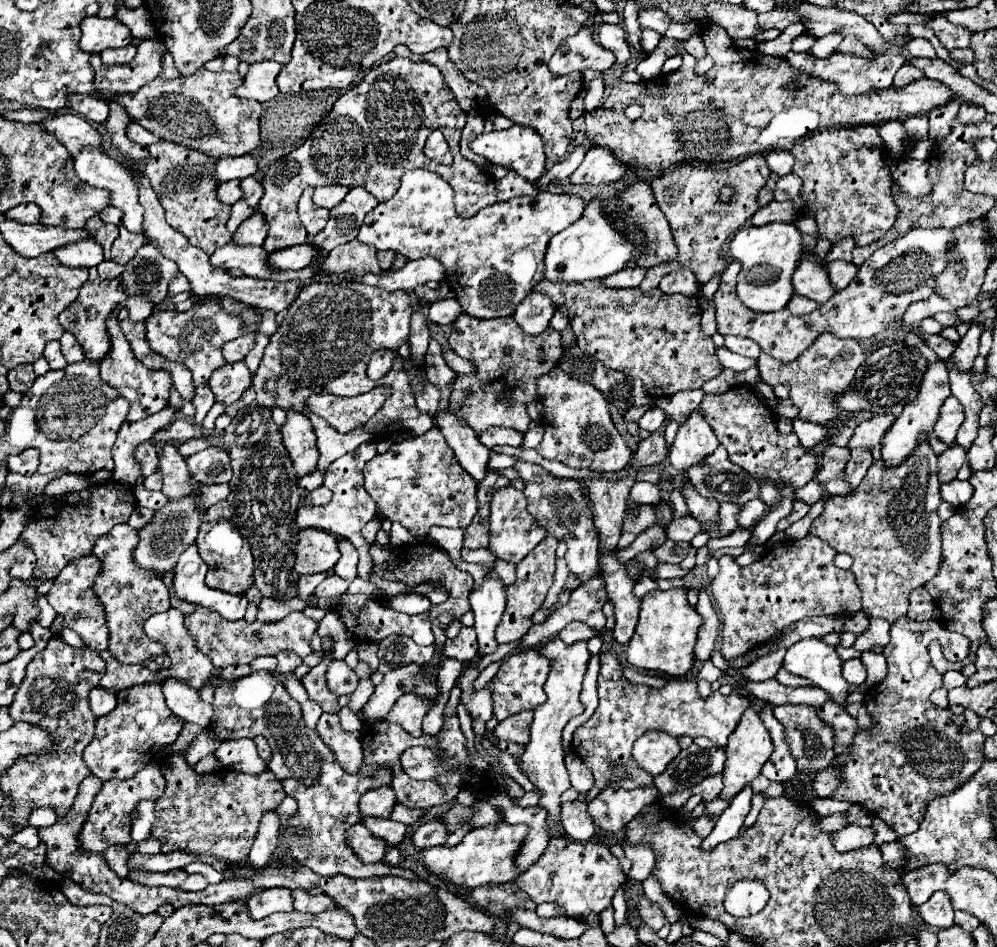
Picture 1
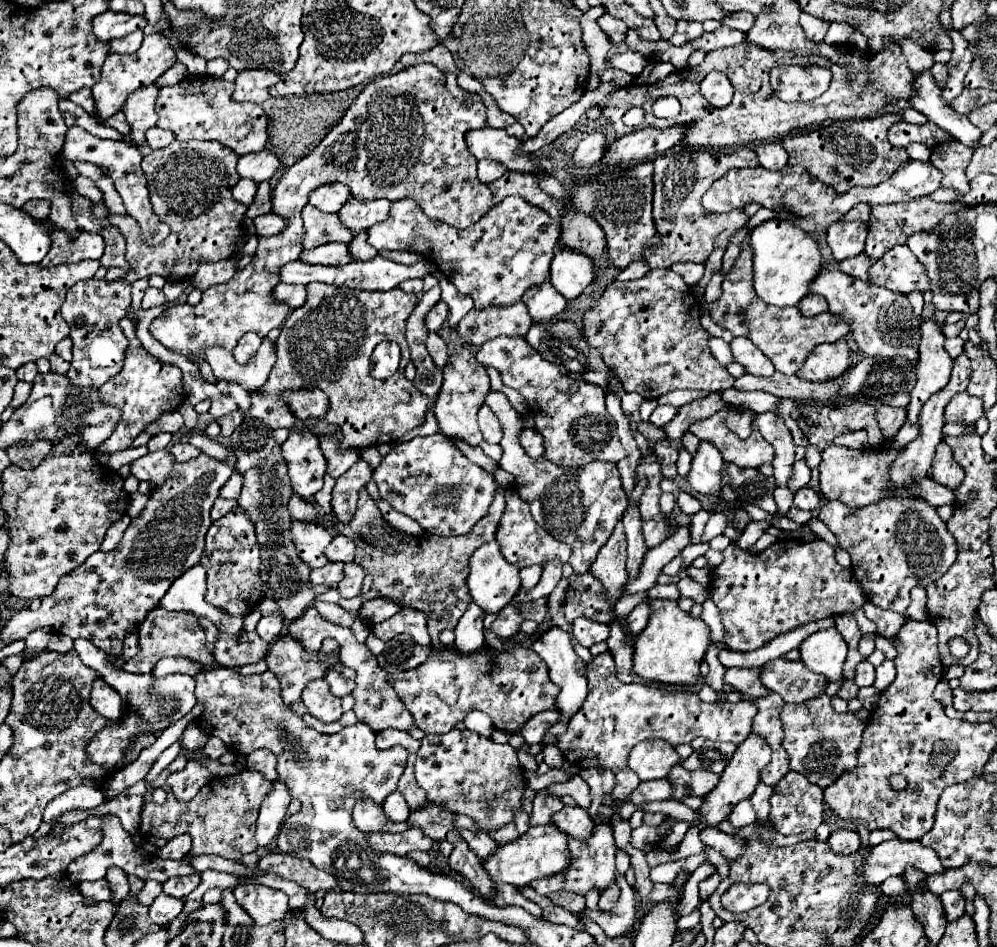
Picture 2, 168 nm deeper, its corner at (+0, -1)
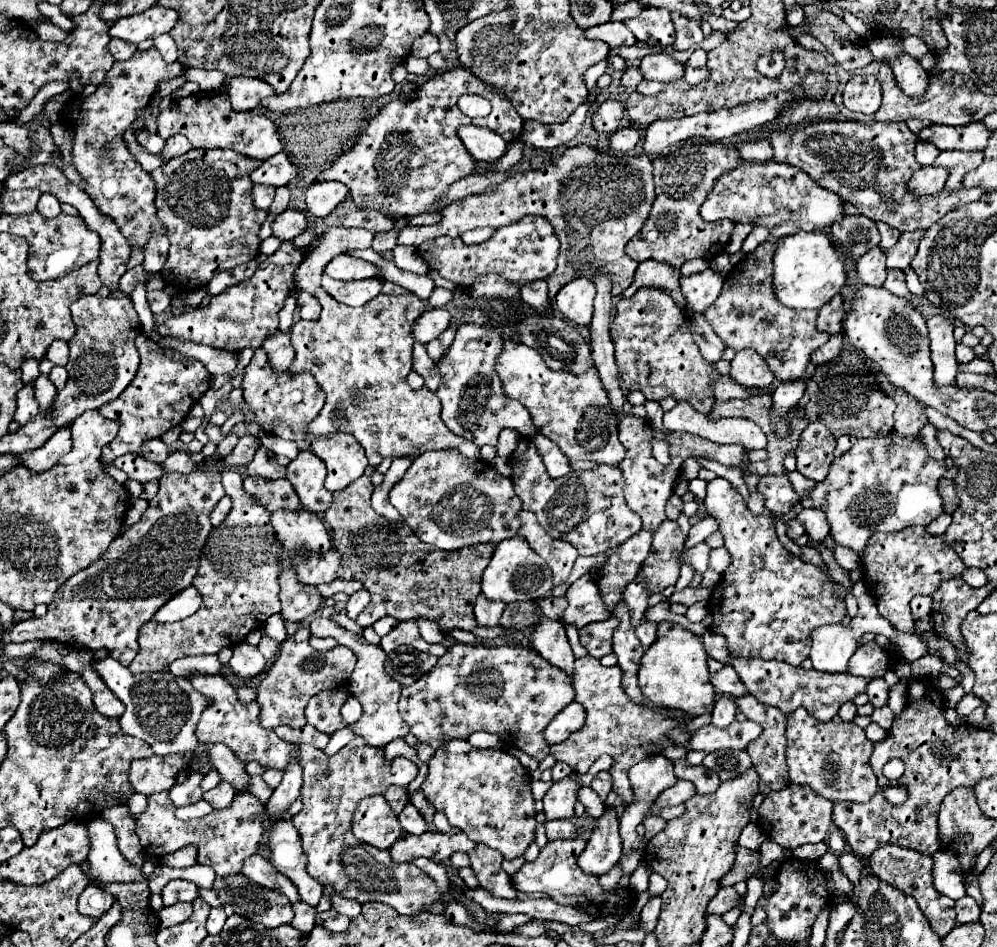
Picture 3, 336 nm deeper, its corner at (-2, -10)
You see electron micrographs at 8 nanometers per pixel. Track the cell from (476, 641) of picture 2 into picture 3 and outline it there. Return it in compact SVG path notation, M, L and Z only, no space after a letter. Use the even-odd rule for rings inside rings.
M479 595L477 603L475 603L477 625L479 627L495 627L495 625L499 625L503 609L505 609L503 603L491 603L489 599L483 599L483 595Z

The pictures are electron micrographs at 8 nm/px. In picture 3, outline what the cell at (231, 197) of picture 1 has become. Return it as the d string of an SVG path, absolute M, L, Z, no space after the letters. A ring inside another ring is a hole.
M253 185L253 191L251 191L251 199L253 199L253 205L257 209L269 209L271 203L273 203L273 195L275 195L275 187L267 187L267 185Z

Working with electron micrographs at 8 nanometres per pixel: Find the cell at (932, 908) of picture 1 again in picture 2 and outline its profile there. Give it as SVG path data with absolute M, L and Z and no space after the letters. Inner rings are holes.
M959 890L941 894L941 902L943 902L943 908L945 908L949 922L953 922L965 914L965 896Z

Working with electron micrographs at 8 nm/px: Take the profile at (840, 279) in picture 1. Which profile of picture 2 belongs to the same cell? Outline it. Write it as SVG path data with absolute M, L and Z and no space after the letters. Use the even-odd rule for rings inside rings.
M857 254L853 258L847 258L843 262L839 262L839 268L853 276L853 278L859 278L859 280L867 280L869 278L869 266L873 266L873 260L867 256L867 254Z

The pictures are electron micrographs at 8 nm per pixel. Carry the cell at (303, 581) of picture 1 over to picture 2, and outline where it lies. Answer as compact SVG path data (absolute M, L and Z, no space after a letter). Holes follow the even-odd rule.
M325 564L323 568L311 570L311 584L339 584L343 578L343 566L341 564Z

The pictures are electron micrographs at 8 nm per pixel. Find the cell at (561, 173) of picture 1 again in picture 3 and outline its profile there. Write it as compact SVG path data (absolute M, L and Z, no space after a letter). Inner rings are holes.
M627 127L627 129L619 129L615 131L609 139L607 139L607 151L615 151L615 155L619 153L627 153L629 149L633 149L637 145L637 141L641 139L641 133L633 127Z

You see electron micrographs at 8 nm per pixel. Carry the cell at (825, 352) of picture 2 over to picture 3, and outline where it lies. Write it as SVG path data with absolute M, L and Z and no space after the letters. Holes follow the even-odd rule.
M841 333L833 335L823 347L819 347L819 351L815 351L813 363L815 365L825 365L825 363L833 361L839 355L839 351L841 351L841 341L843 341L843 335Z

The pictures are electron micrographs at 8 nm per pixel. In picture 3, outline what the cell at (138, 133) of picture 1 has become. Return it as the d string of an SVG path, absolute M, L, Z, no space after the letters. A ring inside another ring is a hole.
M173 135L171 139L165 141L165 147L163 147L163 151L161 151L161 159L163 159L163 161L169 161L169 159L173 159L173 157L183 155L187 149L191 149L191 143L187 141L187 137L183 137L183 135Z

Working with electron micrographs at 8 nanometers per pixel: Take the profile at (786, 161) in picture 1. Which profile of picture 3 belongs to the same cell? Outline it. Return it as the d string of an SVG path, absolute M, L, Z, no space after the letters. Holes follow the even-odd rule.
M759 139L755 143L737 143L735 145L745 161L773 161L773 147L767 139Z

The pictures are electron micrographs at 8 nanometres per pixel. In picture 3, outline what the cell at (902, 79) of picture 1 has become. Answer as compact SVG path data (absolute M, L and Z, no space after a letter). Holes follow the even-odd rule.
M907 37L907 39L903 39L903 47L905 47L905 51L907 51L913 59L917 59L917 61L919 61L925 53L929 53L925 41L919 39L919 37Z

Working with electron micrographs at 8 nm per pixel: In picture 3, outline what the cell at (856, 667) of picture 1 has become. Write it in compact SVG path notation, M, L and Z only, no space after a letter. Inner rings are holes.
M881 677L871 679L871 681L867 683L867 691L865 691L865 693L869 695L869 703L871 703L873 707L881 707L881 705L887 703L887 683L885 683Z

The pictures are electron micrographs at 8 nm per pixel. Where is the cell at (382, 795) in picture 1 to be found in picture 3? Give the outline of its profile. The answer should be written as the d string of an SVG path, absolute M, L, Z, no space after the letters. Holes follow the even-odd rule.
M407 803L405 809L399 813L399 823L407 833L425 833L427 831L427 823L423 823L423 817L411 803Z

